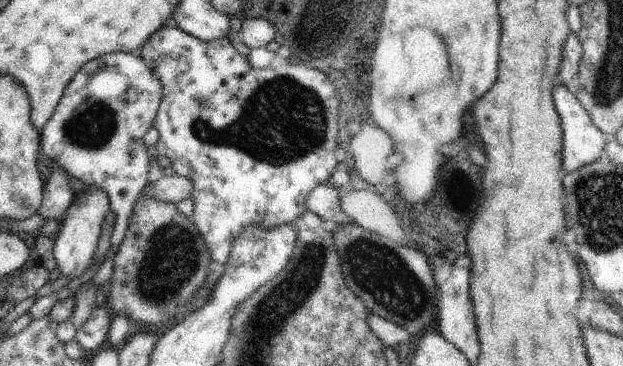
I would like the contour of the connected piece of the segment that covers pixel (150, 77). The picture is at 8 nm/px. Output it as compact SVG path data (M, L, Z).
M110 53L87 62L68 84L52 118L41 130L40 154L56 159L71 176L84 184L96 185L108 194L110 209L114 214L114 226L110 236L107 257L93 278L79 285L74 294L91 289L106 289L113 275L113 260L119 250L128 223L133 214L133 206L142 196L149 173L149 156L142 138L153 126L162 98L162 83L153 70L142 60L140 53Z

